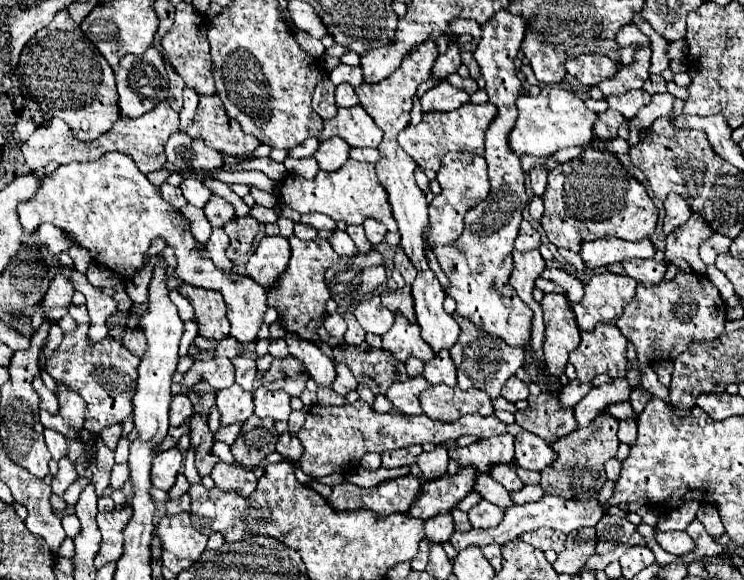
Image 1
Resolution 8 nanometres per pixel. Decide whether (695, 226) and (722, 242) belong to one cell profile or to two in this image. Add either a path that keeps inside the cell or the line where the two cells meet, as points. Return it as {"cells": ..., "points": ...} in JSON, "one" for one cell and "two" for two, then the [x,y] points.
{"cells":"two","points":[[706,266],[706,264],[703,264],[703,261],[700,259],[699,248],[700,245],[705,240],[711,238],[711,236],[713,236],[714,233]]}

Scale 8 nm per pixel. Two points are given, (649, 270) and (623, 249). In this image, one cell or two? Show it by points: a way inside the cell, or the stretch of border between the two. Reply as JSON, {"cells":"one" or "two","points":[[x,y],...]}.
{"cells":"two","points":[[622,263],[625,260],[633,258],[653,259]]}

